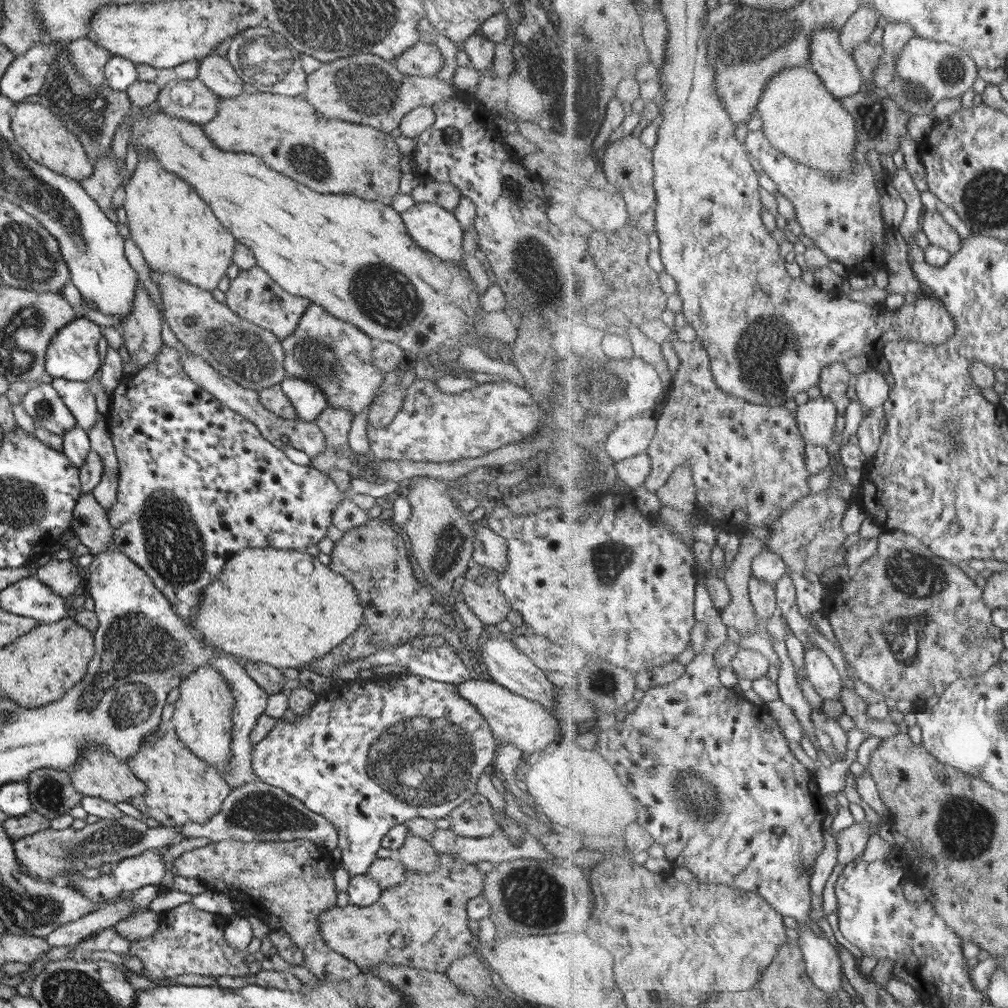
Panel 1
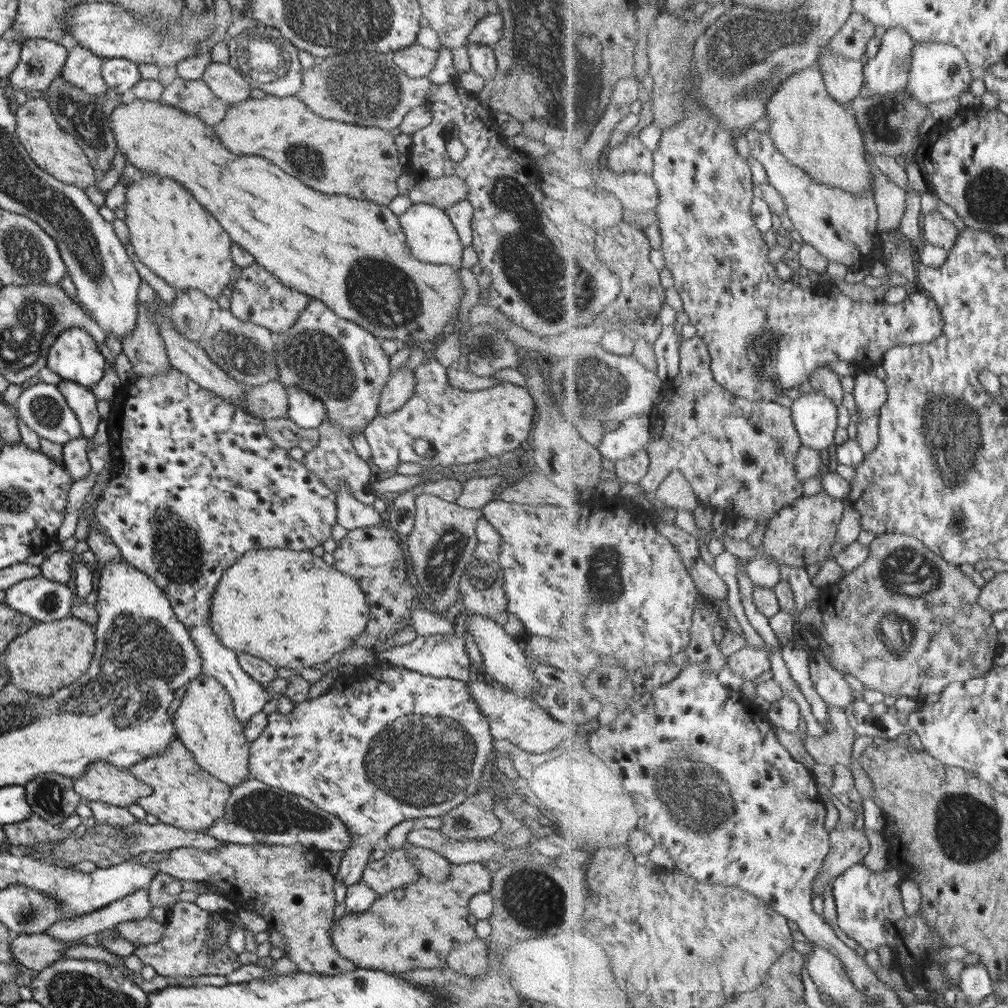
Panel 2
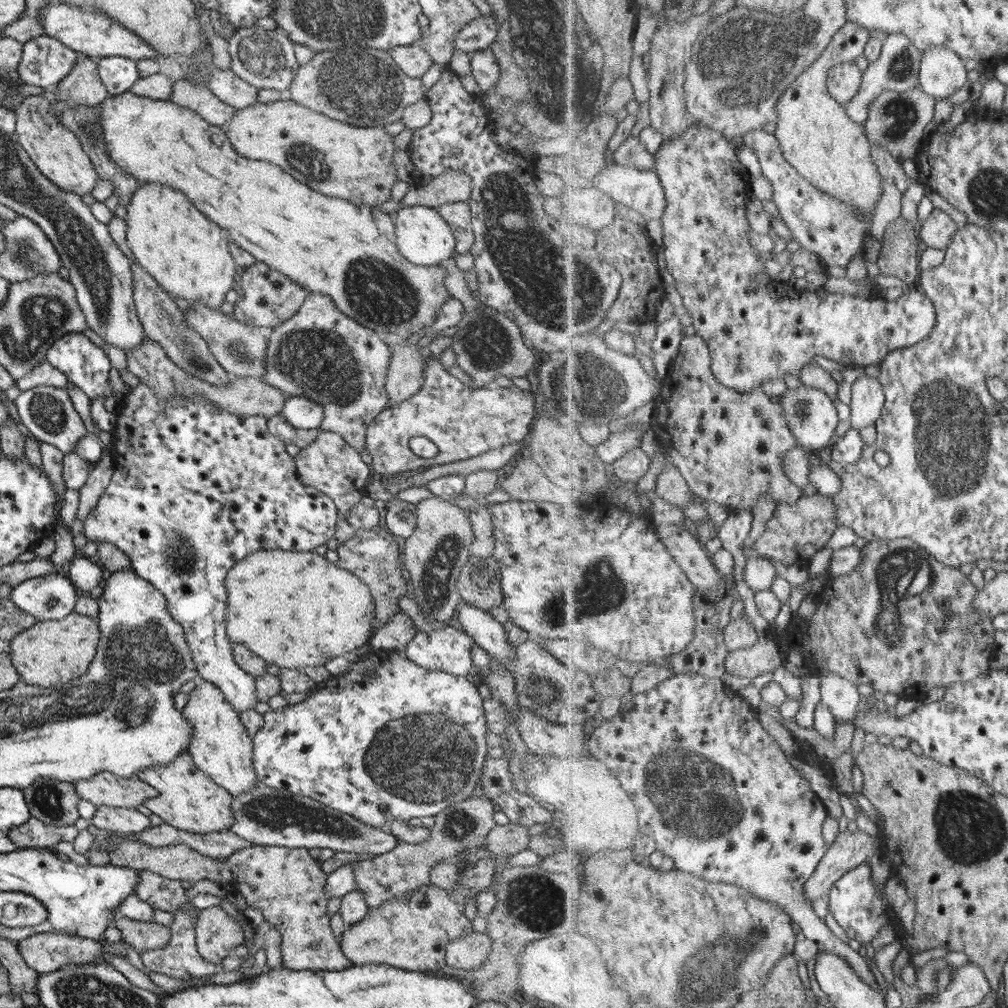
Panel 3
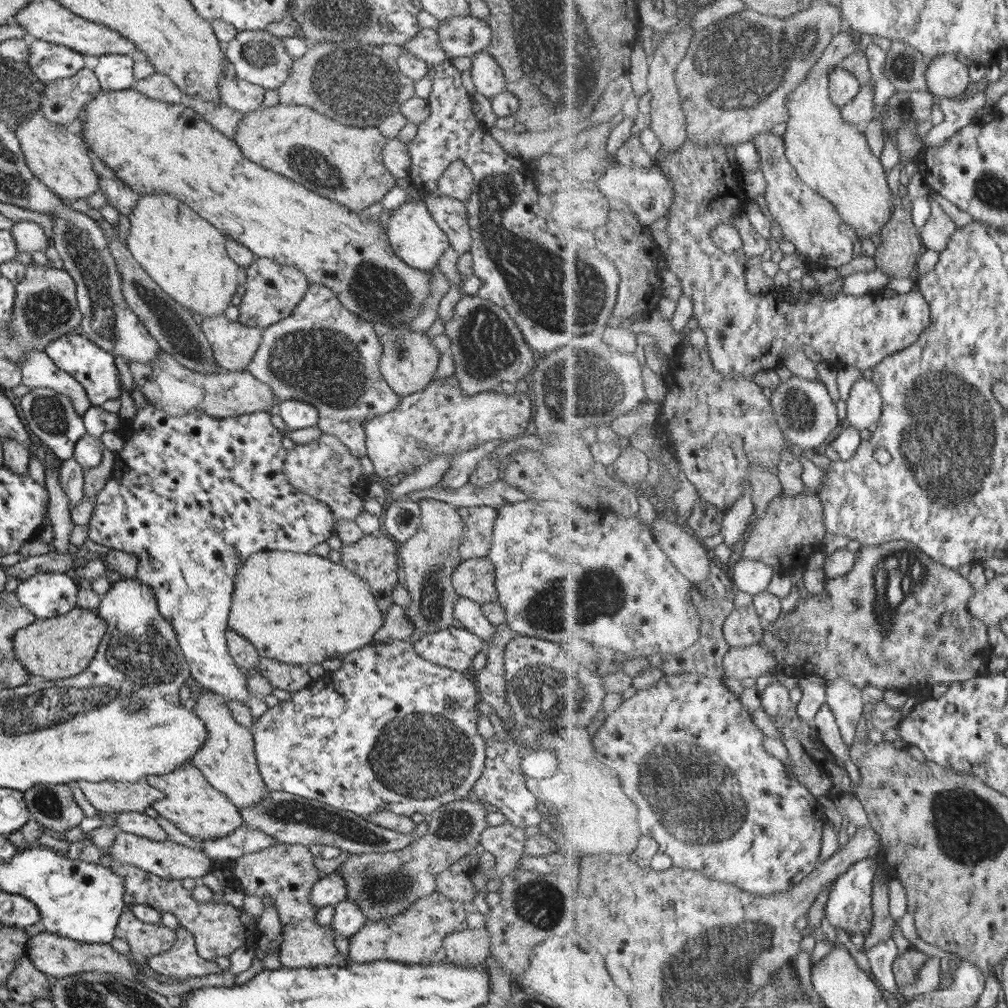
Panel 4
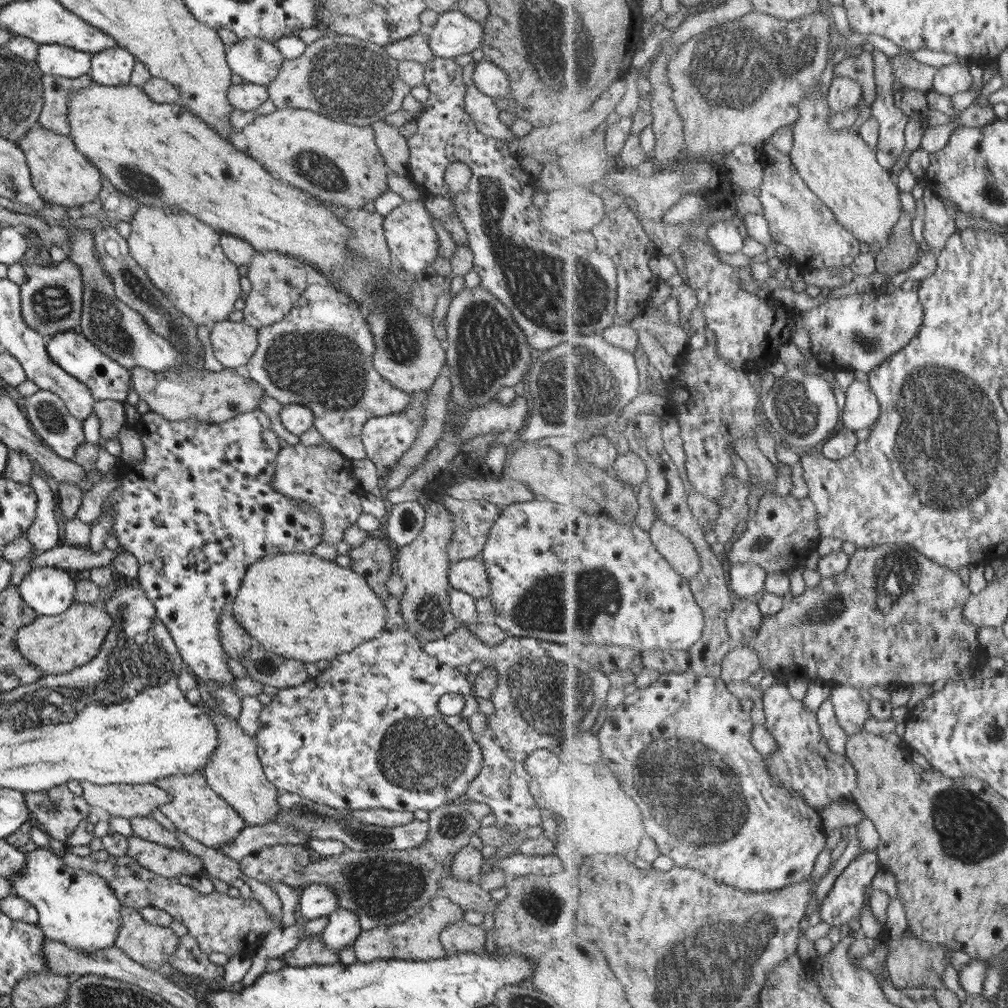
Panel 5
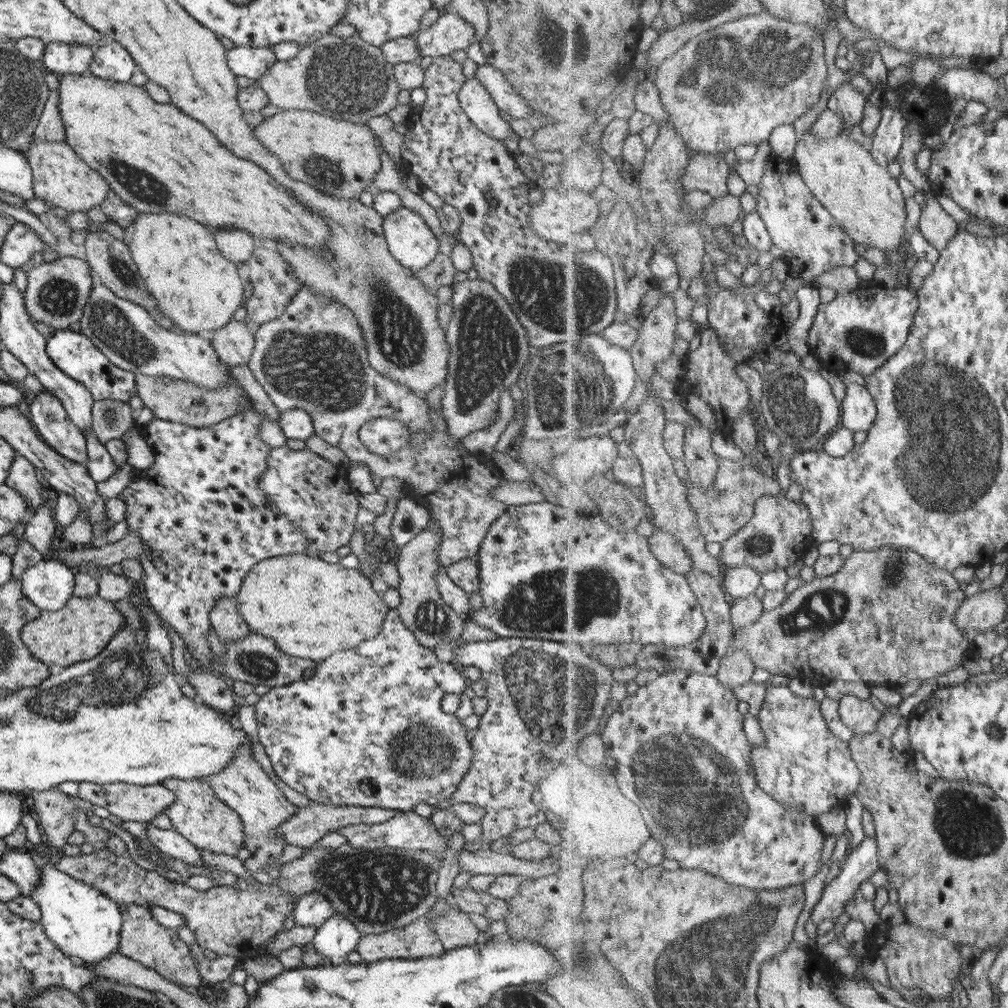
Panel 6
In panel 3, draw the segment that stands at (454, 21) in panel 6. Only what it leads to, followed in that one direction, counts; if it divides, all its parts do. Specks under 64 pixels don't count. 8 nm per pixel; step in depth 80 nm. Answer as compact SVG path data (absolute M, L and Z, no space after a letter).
M479 15L454 34L453 52L461 50L470 55L488 49L494 43L495 34L497 34L497 24L493 16Z

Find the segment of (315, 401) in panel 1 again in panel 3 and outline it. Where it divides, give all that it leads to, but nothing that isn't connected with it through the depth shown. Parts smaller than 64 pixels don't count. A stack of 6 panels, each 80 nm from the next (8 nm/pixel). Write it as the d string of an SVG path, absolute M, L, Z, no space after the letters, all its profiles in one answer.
M301 396L287 397L279 415L295 429L319 429L323 419L319 404Z

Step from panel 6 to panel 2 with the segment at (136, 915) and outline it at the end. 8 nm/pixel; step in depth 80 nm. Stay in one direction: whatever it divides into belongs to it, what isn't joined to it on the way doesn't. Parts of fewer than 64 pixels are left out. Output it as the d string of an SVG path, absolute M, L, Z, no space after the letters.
M150 915L132 921L123 921L114 927L117 934L127 940L134 947L145 944L157 944L163 936L164 924L155 921Z

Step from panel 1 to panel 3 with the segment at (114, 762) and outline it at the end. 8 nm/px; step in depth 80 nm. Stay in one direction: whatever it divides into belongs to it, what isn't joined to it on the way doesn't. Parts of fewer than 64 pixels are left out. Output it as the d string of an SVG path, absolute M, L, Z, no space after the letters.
M99 771L90 779L76 780L72 783L79 798L91 802L95 807L134 809L145 799L157 796L152 786L137 778L123 778L107 771Z

